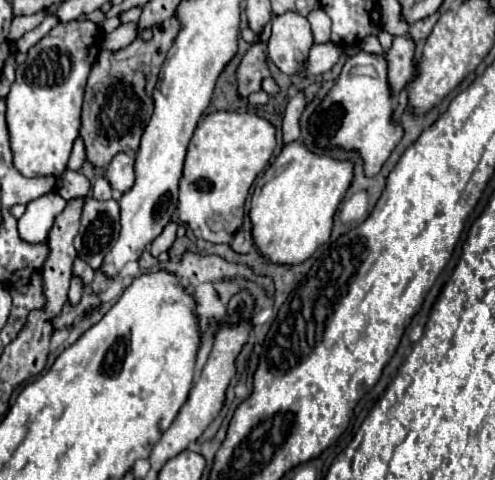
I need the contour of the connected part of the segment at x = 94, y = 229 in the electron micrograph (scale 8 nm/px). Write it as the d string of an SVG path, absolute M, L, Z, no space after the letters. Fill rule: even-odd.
M88 197L82 211L82 225L80 233L74 241L78 255L84 257L92 269L102 265L106 251L114 247L118 239L118 199L112 197L110 201L96 201Z

